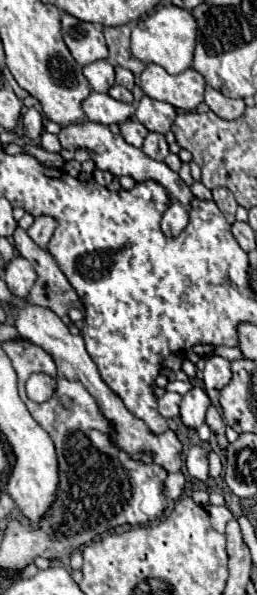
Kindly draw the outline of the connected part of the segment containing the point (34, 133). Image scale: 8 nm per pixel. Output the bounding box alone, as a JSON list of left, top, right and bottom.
[23,108,43,140]

